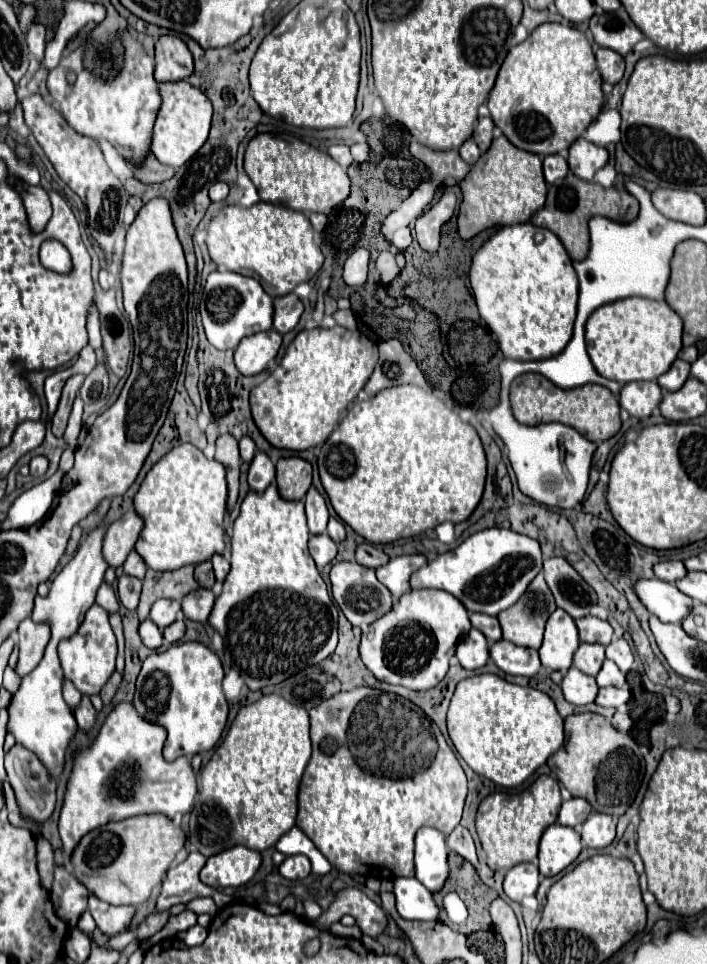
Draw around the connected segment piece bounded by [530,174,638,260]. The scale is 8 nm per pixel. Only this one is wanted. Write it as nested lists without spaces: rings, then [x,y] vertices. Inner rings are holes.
[[[568,174],[564,180],[558,180],[552,186],[548,186],[546,204],[532,216],[530,222],[534,226],[548,228],[550,232],[554,232],[562,240],[572,260],[584,260],[588,252],[588,226],[586,224],[596,214],[618,220],[618,222],[628,222],[638,216],[638,200],[626,190],[604,188],[596,182],[584,182],[584,180],[578,180],[574,174]],[[584,208],[586,208],[586,220],[584,220]]]

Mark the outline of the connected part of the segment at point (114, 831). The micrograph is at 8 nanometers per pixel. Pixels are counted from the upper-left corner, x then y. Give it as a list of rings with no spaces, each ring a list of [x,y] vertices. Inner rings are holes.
[[[134,816],[106,824],[88,832],[72,854],[72,868],[78,880],[100,900],[114,906],[144,904],[152,888],[162,882],[180,848],[186,844],[186,834],[168,816]]]

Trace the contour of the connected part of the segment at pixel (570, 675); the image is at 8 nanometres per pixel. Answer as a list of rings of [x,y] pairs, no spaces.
[[[570,668],[566,674],[564,674],[564,680],[562,680],[562,692],[564,692],[564,698],[576,706],[582,706],[582,704],[590,704],[594,702],[596,694],[598,694],[598,684],[592,676],[586,676],[584,672],[578,672],[576,668]]]

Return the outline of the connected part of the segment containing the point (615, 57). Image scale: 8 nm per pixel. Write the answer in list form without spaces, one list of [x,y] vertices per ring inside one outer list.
[[[600,48],[596,52],[596,62],[598,62],[598,70],[602,76],[602,82],[608,84],[618,84],[622,74],[624,74],[624,58],[610,50],[610,48]]]

